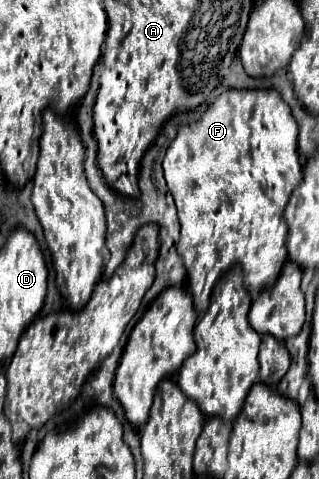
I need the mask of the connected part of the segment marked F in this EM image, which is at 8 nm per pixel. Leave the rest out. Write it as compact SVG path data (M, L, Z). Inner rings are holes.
M225 90L205 114L191 124L181 124L169 146L163 172L167 186L175 198L181 240L177 252L185 264L189 290L197 314L205 314L211 288L217 278L231 266L239 264L245 276L245 286L257 294L281 272L287 260L287 224L283 210L289 194L301 182L301 162L297 154L297 122L277 90Z

